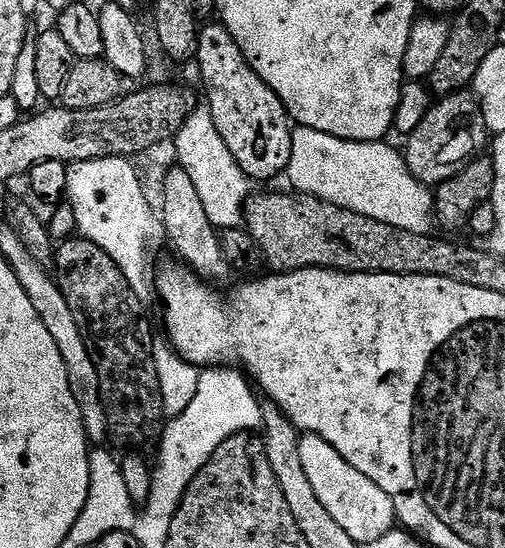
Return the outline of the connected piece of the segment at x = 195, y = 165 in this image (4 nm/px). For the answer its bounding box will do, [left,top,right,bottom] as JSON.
[185,107,253,230]

